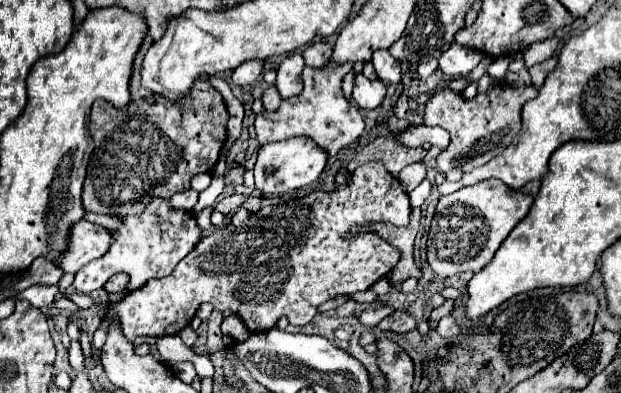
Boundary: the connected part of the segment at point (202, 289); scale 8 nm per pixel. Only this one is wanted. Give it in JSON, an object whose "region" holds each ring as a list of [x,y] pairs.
{"region":[[[365,163],[353,171],[353,183],[339,191],[313,191],[297,201],[263,207],[257,213],[239,207],[229,225],[215,229],[209,237],[201,237],[195,249],[177,265],[171,275],[163,279],[151,279],[147,285],[143,285],[143,289],[131,291],[121,301],[111,305],[109,315],[119,321],[127,341],[135,341],[141,335],[163,337],[179,333],[195,317],[195,311],[201,303],[211,303],[219,311],[233,311],[241,317],[251,333],[273,329],[281,317],[287,317],[291,325],[303,327],[319,313],[321,303],[341,295],[365,291],[397,265],[399,249],[389,245],[375,231],[361,231],[357,235],[351,235],[351,231],[359,225],[377,221],[407,227],[409,213],[411,205],[403,185],[399,185],[399,181],[391,177],[381,163]]]}

